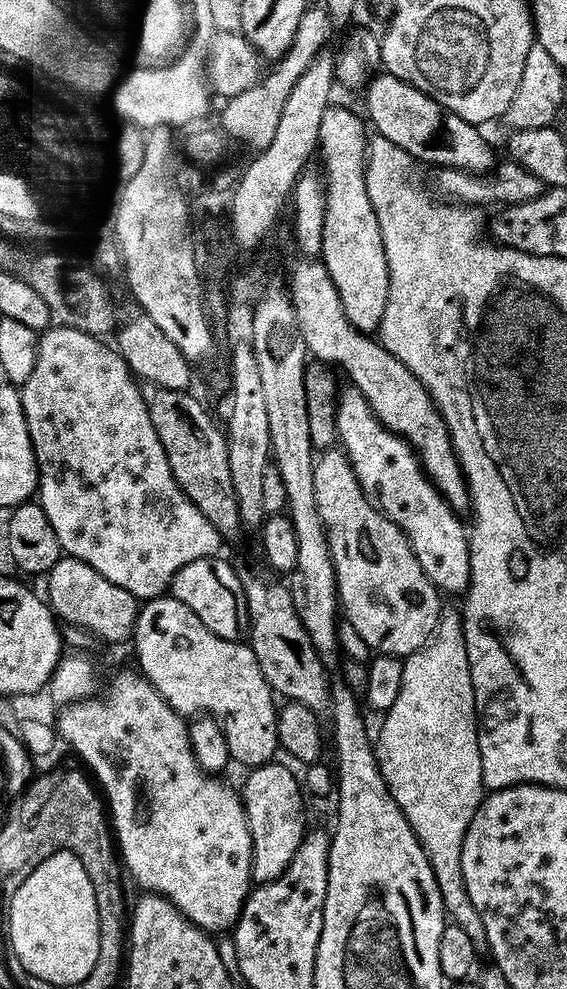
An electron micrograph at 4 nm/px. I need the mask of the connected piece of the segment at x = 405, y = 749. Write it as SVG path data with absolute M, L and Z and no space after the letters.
M445 607L436 623L436 631L431 640L416 652L403 657L402 686L398 690L398 698L394 698L394 706L383 713L380 733L375 733L374 747L376 761L382 770L382 778L406 822L414 830L418 842L424 848L426 858L434 870L434 878L438 882L440 896L444 900L444 911L451 923L461 927L470 936L477 954L488 952L486 926L482 926L482 918L478 910L474 910L474 902L470 902L470 894L466 890L466 882L462 878L462 842L466 838L466 830L480 809L485 798L486 789L482 778L482 758L476 733L476 703L474 702L474 686L470 674L470 662L466 654L464 641L464 622L459 611Z

